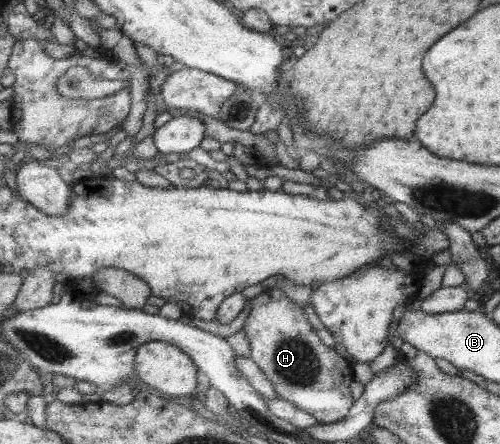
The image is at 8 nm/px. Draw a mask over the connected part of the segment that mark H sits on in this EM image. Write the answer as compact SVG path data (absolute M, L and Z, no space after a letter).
M280 285L267 288L252 300L247 302L252 307L252 312L243 328L251 348L251 359L269 376L273 382L278 397L295 404L301 410L312 414L320 423L340 422L348 416L354 398L350 386L354 382L353 364L345 358L344 352L339 348L326 346L316 334L316 329L310 324L304 307L288 298Z

